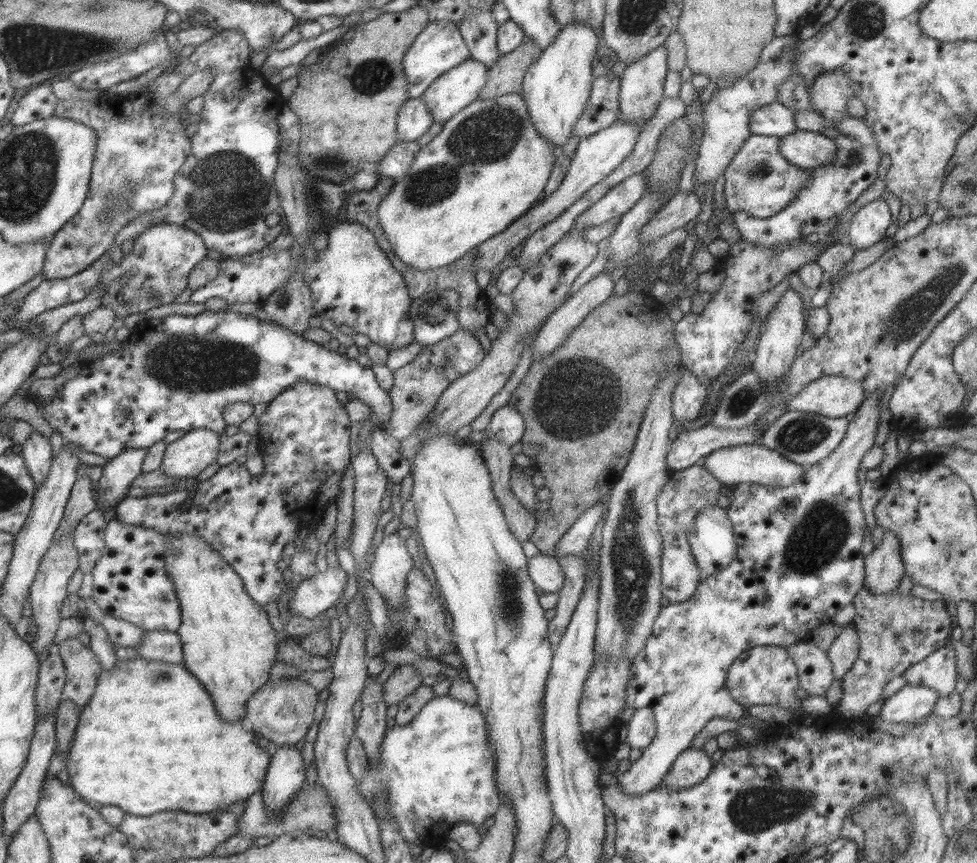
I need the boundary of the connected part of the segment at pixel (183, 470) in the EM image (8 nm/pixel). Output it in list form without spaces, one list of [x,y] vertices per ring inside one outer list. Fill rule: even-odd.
[[[191,429],[166,445],[158,468],[165,476],[195,478],[201,470],[216,462],[221,439],[212,430]]]

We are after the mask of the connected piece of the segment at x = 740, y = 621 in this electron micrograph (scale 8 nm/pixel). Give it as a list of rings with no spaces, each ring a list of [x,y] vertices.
[[[876,392],[866,393],[865,398],[854,412],[853,419],[848,422],[846,431],[844,432],[843,438],[839,441],[838,446],[825,458],[819,460],[819,462],[806,466],[802,472],[802,477],[795,479],[794,483],[788,484],[787,486],[769,486],[755,483],[739,483],[732,486],[733,497],[730,500],[729,506],[726,508],[726,513],[729,522],[732,524],[733,533],[735,533],[735,542],[737,544],[734,561],[714,576],[710,575],[703,578],[701,582],[699,582],[699,585],[697,585],[697,588],[695,588],[695,594],[693,594],[689,600],[679,603],[669,603],[668,606],[663,606],[663,608],[659,610],[657,617],[655,617],[651,634],[647,637],[643,650],[638,652],[631,660],[631,666],[629,666],[629,675],[631,675],[631,678],[627,680],[624,706],[635,709],[645,707],[651,709],[654,712],[656,729],[655,736],[653,736],[651,742],[645,748],[642,748],[642,753],[639,758],[631,763],[630,767],[623,773],[618,774],[615,772],[618,787],[624,793],[636,795],[657,788],[661,778],[669,772],[672,762],[678,757],[680,752],[683,752],[690,746],[693,736],[705,726],[708,720],[716,720],[718,718],[737,720],[744,714],[745,707],[737,704],[737,702],[730,698],[725,688],[727,670],[733,663],[733,659],[739,656],[739,653],[759,645],[786,647],[790,644],[795,644],[797,641],[809,640],[814,628],[817,628],[820,624],[830,622],[833,615],[844,606],[850,605],[853,597],[859,593],[859,588],[862,587],[865,578],[864,557],[861,555],[859,549],[861,544],[863,544],[863,535],[866,526],[863,520],[863,512],[859,509],[860,485],[858,485],[857,482],[859,482],[858,475],[862,456],[867,452],[867,449],[871,448],[874,444],[873,437],[875,436],[875,429],[878,425],[880,396],[881,394],[876,394]]]

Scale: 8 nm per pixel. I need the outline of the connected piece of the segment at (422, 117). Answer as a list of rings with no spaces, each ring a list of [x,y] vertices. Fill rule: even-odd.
[[[419,97],[405,100],[399,107],[396,122],[397,140],[407,141],[417,140],[433,124],[431,115]]]

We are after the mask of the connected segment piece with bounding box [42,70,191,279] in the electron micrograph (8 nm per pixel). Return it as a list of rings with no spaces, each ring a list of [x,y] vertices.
[[[163,70],[154,80],[131,89],[127,94],[112,94],[98,91],[89,92],[91,98],[67,98],[58,100],[53,117],[79,122],[95,133],[95,150],[92,154],[91,172],[87,196],[80,209],[53,235],[48,242],[42,264],[45,279],[67,278],[87,268],[95,262],[111,245],[114,236],[134,218],[161,208],[173,197],[173,177],[190,153],[191,141],[185,134],[179,114],[163,116],[163,101],[183,82],[177,71]]]

